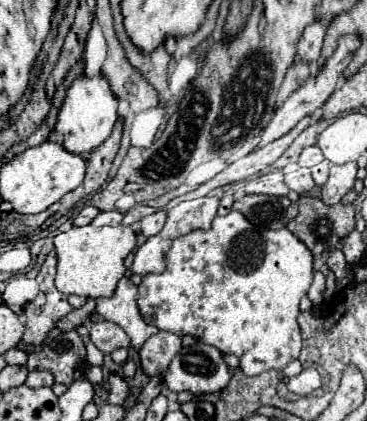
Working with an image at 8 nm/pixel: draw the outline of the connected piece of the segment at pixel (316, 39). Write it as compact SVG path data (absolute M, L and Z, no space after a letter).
M315 22L315 24L311 24L311 26L305 28L305 32L303 32L303 36L301 36L299 44L297 44L297 56L299 56L299 60L303 60L307 64L317 62L317 58L321 54L325 30L327 30L327 26L321 24L321 22Z

